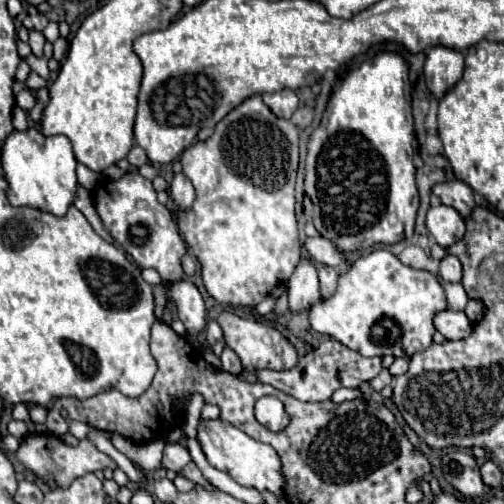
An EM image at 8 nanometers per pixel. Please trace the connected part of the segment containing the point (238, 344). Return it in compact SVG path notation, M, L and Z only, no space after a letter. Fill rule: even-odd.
M221 312L217 320L223 328L223 336L225 336L227 346L231 346L239 354L241 364L245 368L251 368L251 370L265 370L265 368L267 370L291 370L297 364L297 352L295 352L293 344L285 336L281 336L275 328L265 326L255 320L239 318L233 312Z

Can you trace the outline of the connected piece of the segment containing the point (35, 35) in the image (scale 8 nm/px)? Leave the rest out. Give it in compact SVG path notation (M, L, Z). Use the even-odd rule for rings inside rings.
M29 30L29 46L31 46L31 50L33 50L33 54L37 56L37 58L41 58L43 56L43 46L45 46L45 36L43 36L43 32L39 32L39 30Z

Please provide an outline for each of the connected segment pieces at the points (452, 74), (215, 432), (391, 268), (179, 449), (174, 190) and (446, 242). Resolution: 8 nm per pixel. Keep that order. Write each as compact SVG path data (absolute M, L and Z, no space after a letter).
M435 46L427 54L423 74L431 96L441 100L463 76L463 54L445 46Z
M199 418L197 440L199 440L209 464L215 466L217 470L227 472L241 486L249 486L249 488L255 488L259 492L271 490L277 496L283 494L283 476L279 470L281 460L269 444L263 444L263 442L247 436L243 430L235 428L229 422L223 422L221 418L217 418L217 420Z
M375 250L367 256L361 256L359 260L353 262L353 266L339 276L339 286L337 292L311 306L309 310L309 320L313 330L327 334L347 348L363 354L363 356L395 356L395 358L409 358L417 352L423 352L431 346L435 326L433 318L437 312L447 310L447 298L441 282L435 278L435 274L427 270L415 270L411 266L405 266L395 254L387 250Z
M165 444L161 464L163 464L167 470L175 470L175 472L179 472L189 460L191 460L191 458L189 458L187 448L183 448L181 444Z
M179 172L179 174L173 176L173 182L171 182L171 186L169 186L169 194L171 194L173 202L175 202L179 208L185 208L185 210L187 210L187 208L193 204L193 200L195 200L195 188L193 188L191 180L189 180L183 172Z
M439 204L431 206L427 212L427 230L439 246L449 248L453 242L463 238L465 222L455 208Z

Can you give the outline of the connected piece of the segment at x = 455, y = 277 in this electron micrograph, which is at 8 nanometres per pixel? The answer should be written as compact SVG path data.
M447 254L441 260L439 276L441 276L443 282L461 282L461 262L459 262L459 258Z

